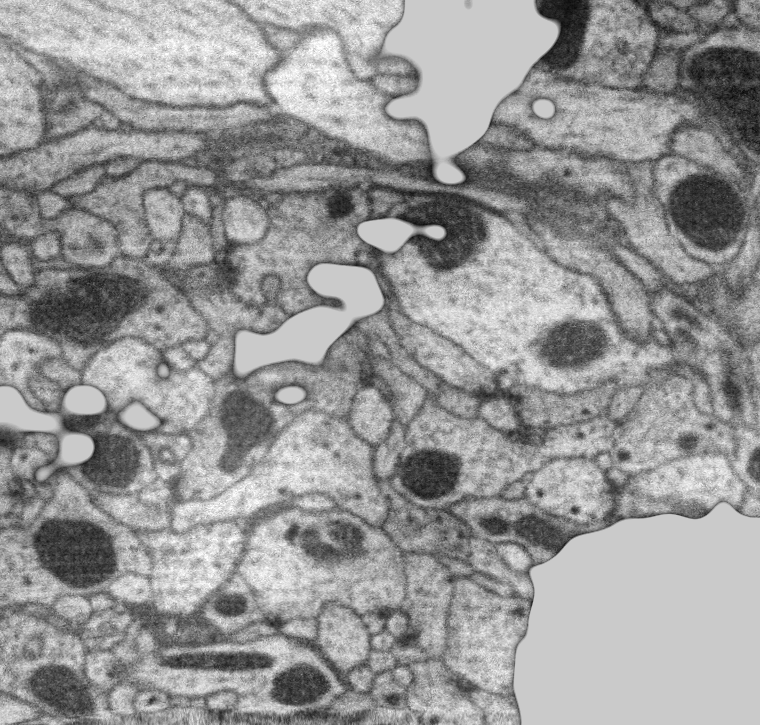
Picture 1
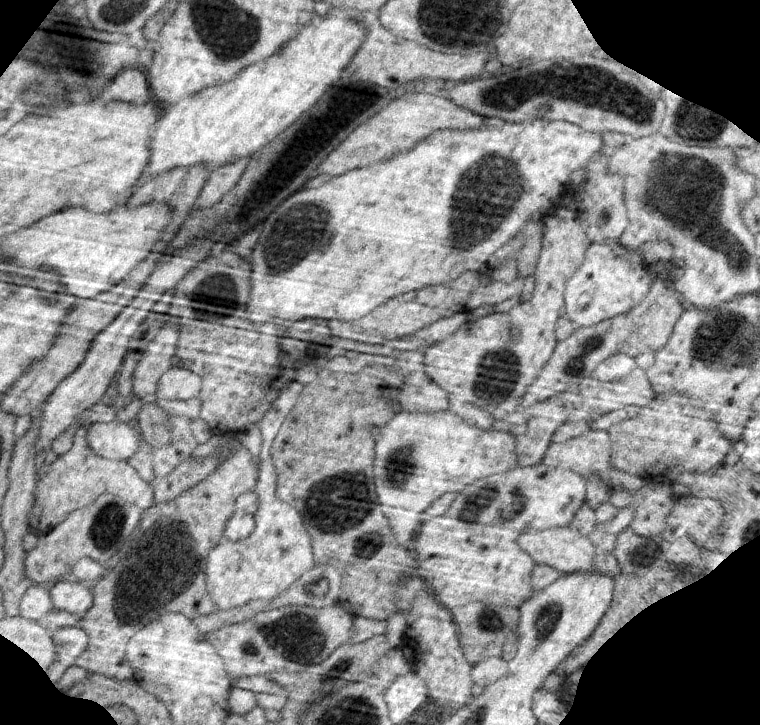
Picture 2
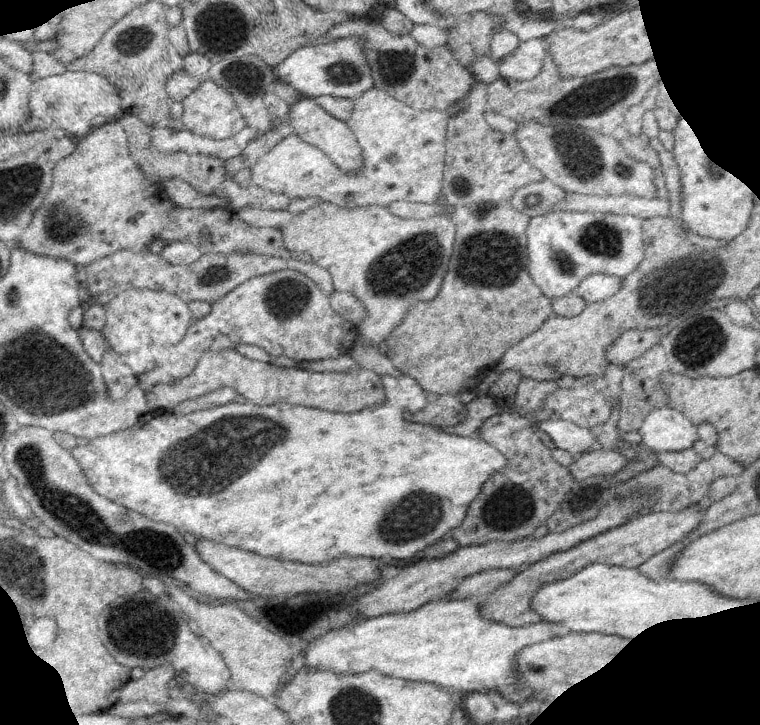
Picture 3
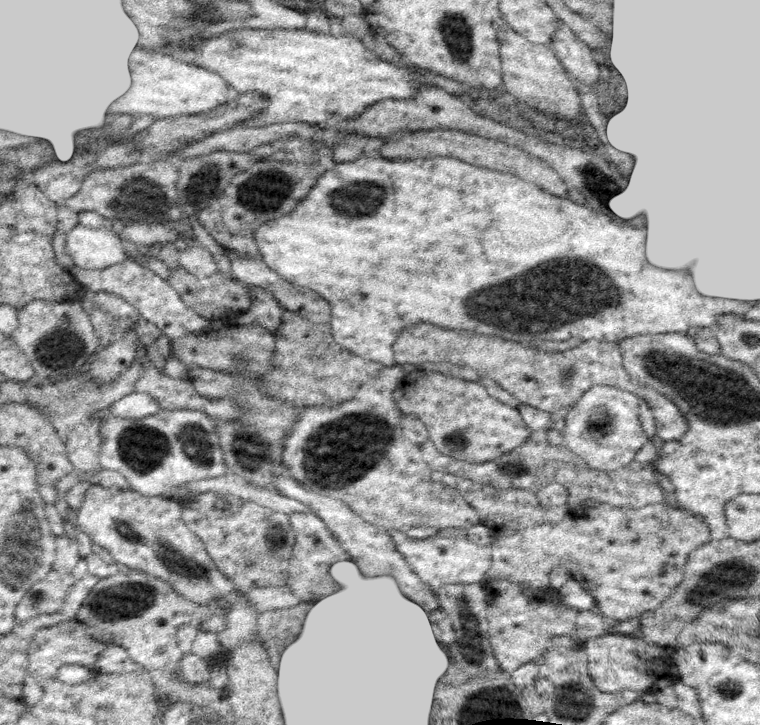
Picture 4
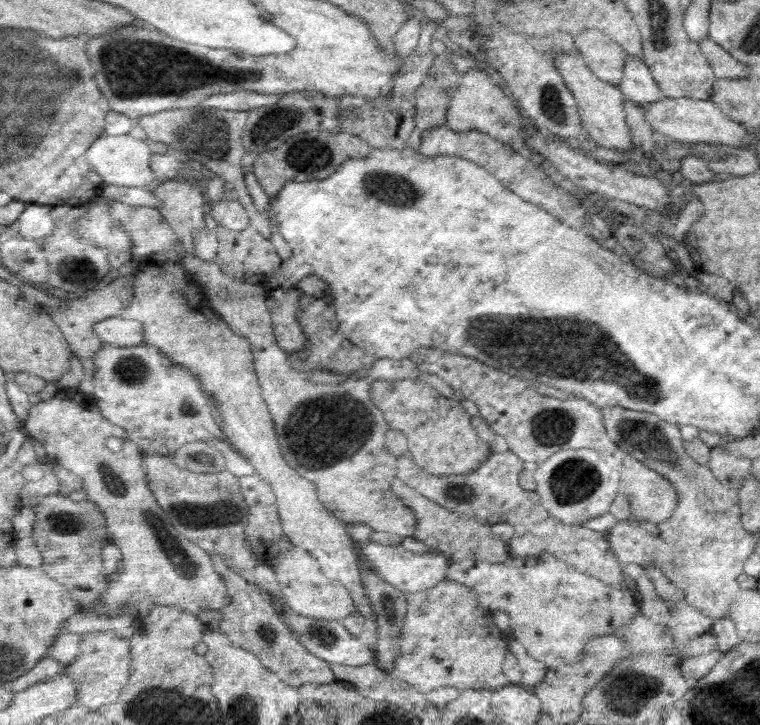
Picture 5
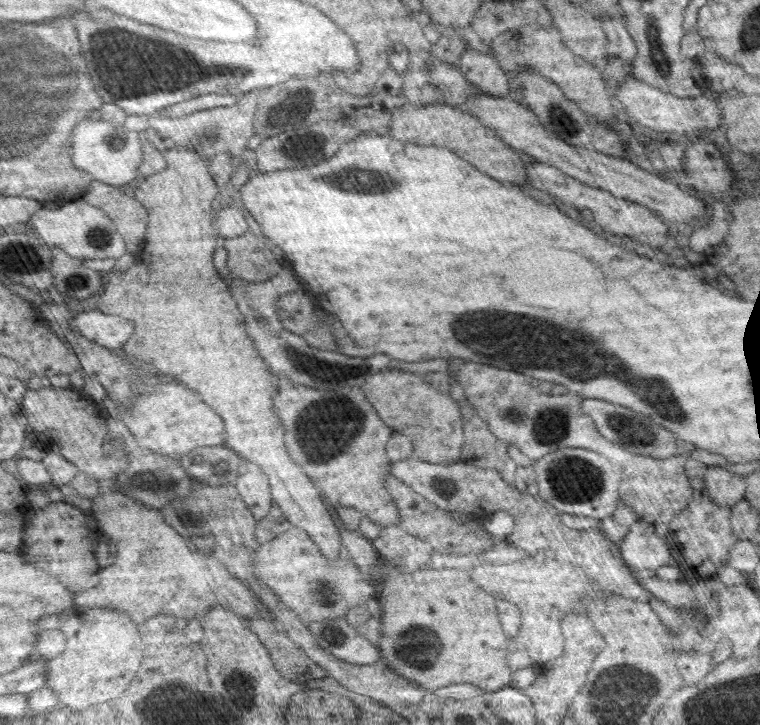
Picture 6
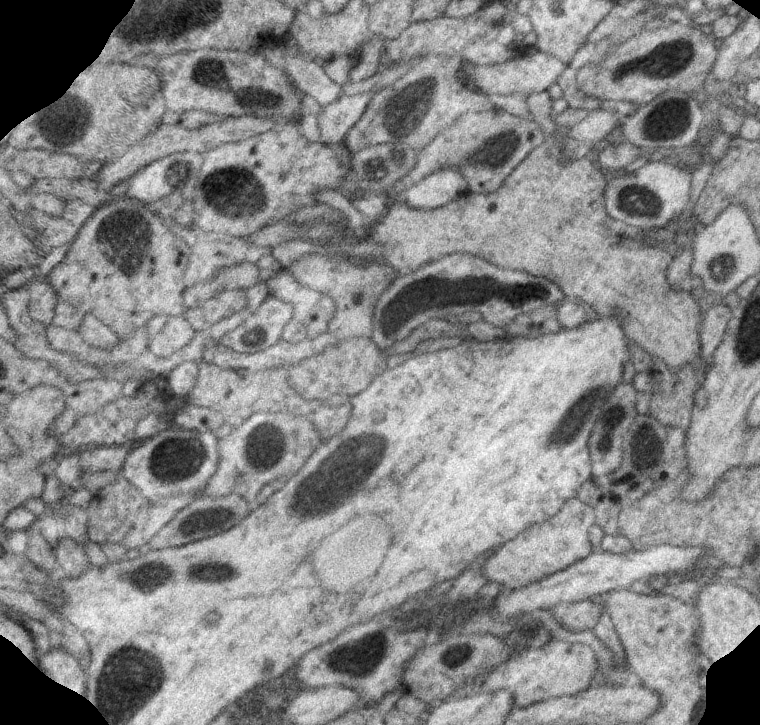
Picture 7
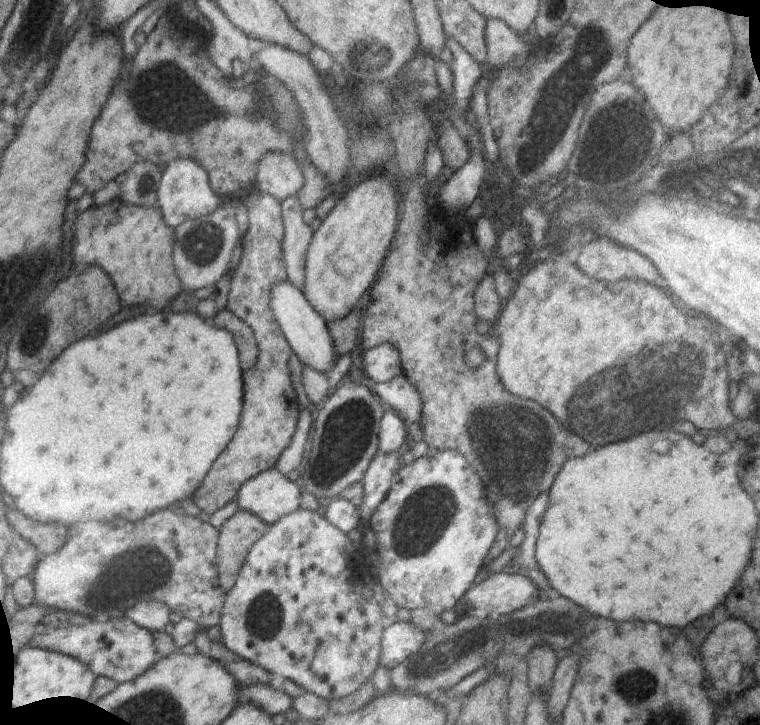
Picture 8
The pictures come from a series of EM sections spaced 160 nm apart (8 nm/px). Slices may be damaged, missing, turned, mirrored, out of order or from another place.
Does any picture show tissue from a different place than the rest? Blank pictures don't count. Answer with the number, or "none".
8

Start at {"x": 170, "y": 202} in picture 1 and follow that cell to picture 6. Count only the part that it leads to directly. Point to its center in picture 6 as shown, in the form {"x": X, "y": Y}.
{"x": 110, "y": 153}

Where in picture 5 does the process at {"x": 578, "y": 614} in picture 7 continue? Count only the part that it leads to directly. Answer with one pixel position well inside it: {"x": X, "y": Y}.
{"x": 481, "y": 103}

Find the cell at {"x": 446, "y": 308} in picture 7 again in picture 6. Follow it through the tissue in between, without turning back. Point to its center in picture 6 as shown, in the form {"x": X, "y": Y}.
{"x": 287, "y": 355}

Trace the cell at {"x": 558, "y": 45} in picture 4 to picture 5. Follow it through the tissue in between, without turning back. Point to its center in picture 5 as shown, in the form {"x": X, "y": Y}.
{"x": 638, "y": 85}

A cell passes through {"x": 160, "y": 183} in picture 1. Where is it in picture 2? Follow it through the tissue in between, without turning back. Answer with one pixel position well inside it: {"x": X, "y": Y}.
{"x": 80, "y": 476}

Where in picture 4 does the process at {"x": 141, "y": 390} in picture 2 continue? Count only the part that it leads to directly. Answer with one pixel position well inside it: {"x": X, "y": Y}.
{"x": 156, "y": 232}

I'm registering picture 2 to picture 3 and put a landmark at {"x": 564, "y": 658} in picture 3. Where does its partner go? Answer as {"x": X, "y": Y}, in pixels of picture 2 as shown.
{"x": 78, "y": 189}

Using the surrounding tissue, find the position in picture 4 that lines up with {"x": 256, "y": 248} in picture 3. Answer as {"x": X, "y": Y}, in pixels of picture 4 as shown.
{"x": 487, "y": 493}

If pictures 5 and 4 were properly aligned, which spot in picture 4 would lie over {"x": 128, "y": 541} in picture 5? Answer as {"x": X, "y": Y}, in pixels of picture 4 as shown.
{"x": 189, "y": 605}

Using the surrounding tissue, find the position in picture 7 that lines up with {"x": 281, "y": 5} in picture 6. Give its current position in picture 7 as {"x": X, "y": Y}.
{"x": 731, "y": 484}

